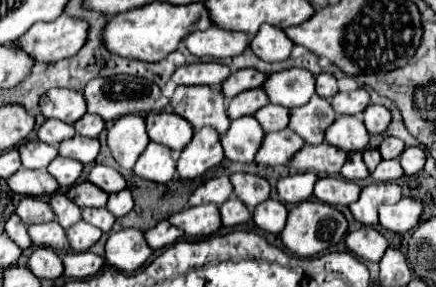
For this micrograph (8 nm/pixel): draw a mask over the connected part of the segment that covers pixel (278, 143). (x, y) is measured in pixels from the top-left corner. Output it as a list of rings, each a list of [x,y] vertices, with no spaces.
[[[282,129],[276,133],[268,133],[262,141],[260,151],[256,153],[256,163],[264,165],[288,165],[290,157],[294,157],[302,149],[302,139],[294,135],[290,129]]]

